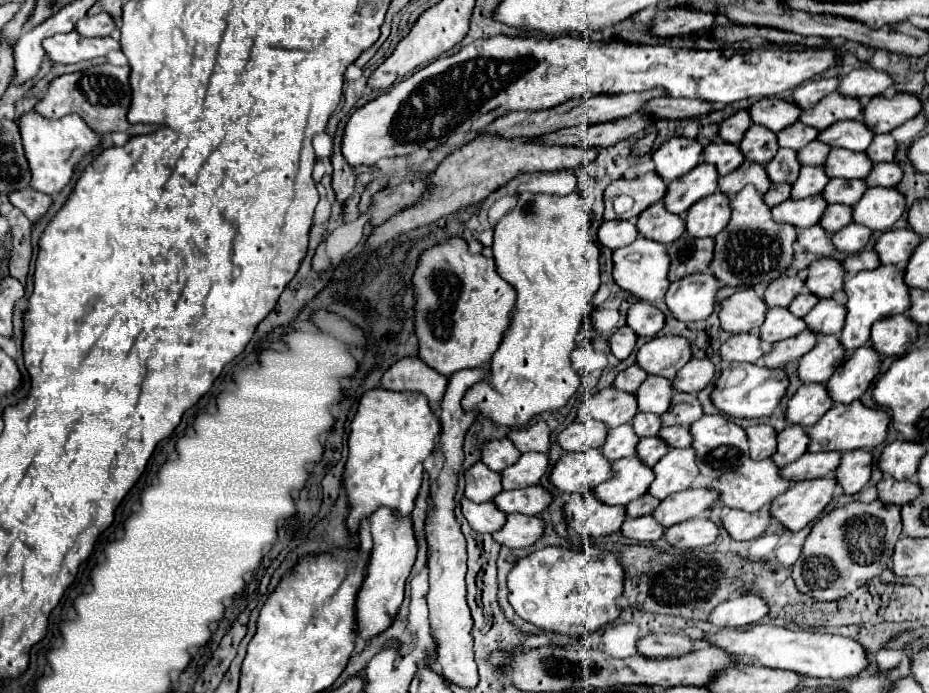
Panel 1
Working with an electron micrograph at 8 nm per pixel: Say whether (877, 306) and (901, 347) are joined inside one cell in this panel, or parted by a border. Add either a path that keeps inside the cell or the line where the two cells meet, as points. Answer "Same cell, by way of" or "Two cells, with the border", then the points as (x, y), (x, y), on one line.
Two cells, with the border (868, 345), (871, 328), (873, 327), (874, 323), (877, 323), (879, 320), (882, 320), (883, 318), (888, 318), (897, 314), (906, 313)

